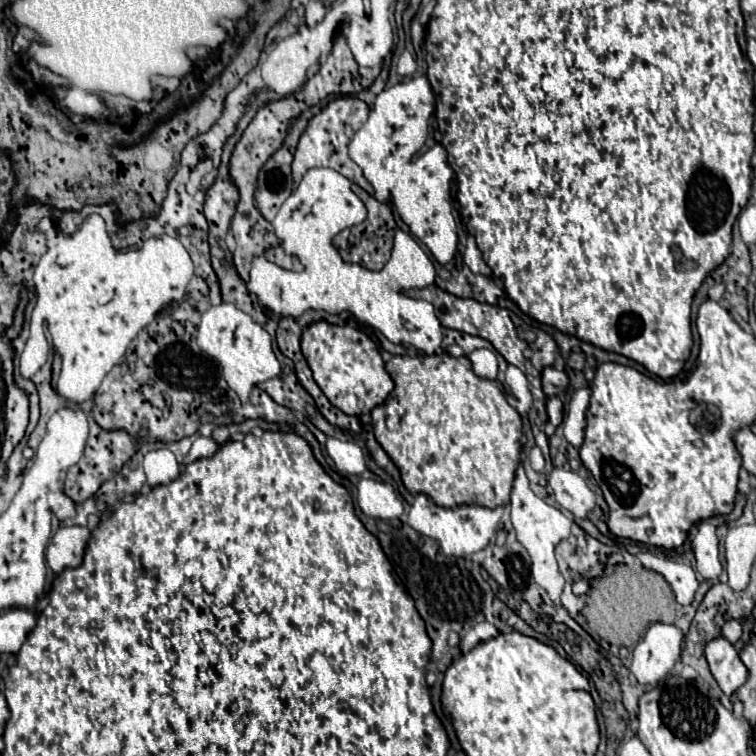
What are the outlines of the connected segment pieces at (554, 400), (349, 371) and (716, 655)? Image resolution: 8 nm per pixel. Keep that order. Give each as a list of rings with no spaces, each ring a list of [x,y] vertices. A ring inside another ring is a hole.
[[[551,397],[547,401],[547,415],[549,415],[549,421],[559,427],[559,423],[563,421],[563,403],[559,397]]]
[[[327,321],[311,323],[301,337],[303,355],[331,405],[347,415],[363,415],[381,405],[393,391],[393,379],[385,371],[379,347],[363,331],[349,325],[329,325]]]
[[[717,637],[709,641],[705,645],[705,657],[715,681],[727,697],[731,697],[747,681],[747,667],[727,639]]]

